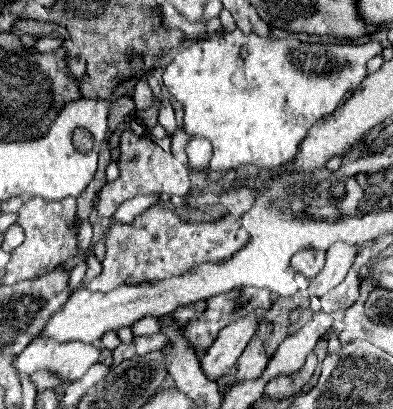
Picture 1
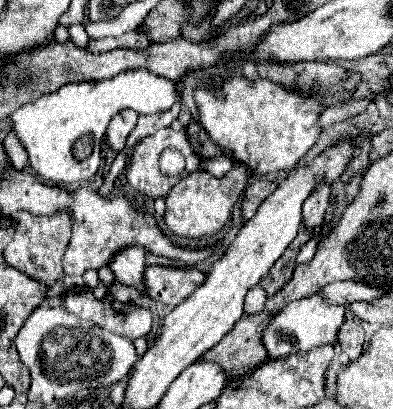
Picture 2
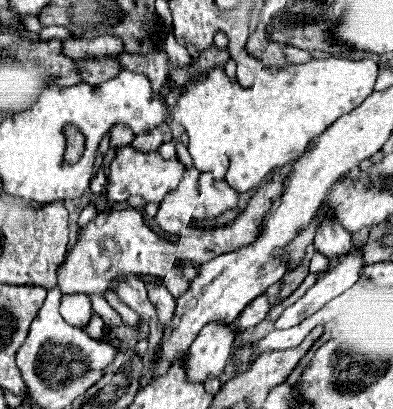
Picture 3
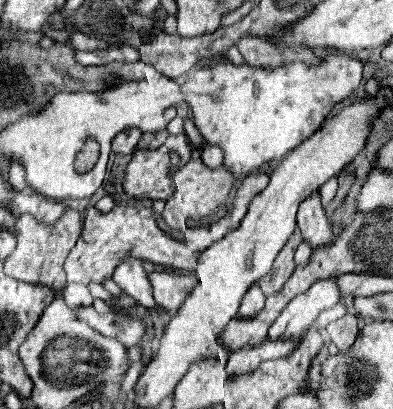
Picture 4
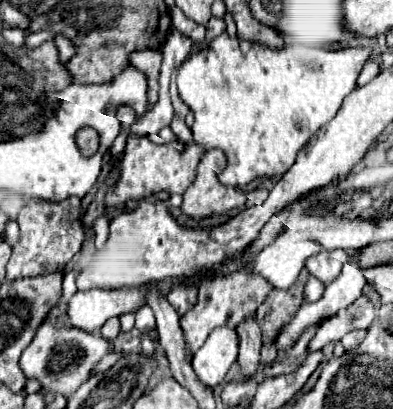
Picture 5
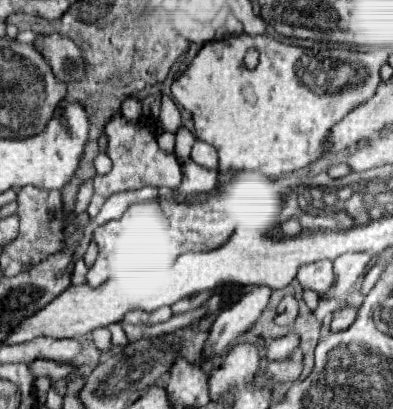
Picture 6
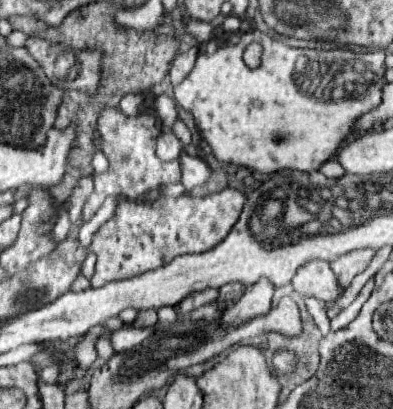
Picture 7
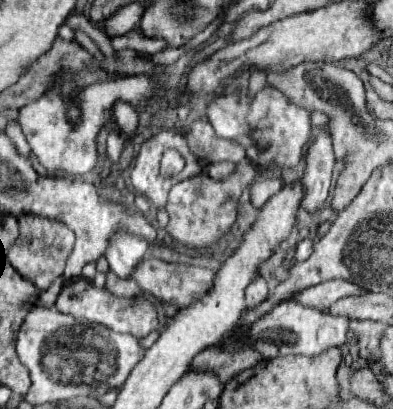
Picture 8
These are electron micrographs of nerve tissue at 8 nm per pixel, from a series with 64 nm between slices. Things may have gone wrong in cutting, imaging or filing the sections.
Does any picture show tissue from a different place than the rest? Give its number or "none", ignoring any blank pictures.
none

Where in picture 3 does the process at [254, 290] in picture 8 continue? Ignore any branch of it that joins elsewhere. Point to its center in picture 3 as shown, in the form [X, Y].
[257, 312]

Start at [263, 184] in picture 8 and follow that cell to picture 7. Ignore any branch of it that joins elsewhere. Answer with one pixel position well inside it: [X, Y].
[142, 236]

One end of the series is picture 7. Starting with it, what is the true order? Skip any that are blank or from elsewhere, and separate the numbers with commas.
7, 6, 1, 5, 3, 4, 2, 8

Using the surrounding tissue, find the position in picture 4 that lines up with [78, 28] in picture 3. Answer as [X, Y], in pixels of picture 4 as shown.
[83, 36]

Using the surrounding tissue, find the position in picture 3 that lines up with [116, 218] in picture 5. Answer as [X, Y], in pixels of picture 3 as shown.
[97, 221]

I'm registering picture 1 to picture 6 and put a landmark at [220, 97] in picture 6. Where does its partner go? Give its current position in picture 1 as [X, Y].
[212, 89]

